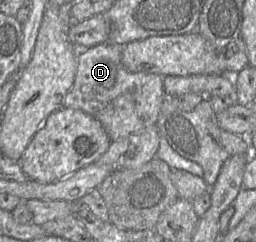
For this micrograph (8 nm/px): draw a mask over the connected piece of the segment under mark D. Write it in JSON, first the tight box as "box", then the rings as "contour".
{"box":[63,42,164,141],"contour":[[[105,42],[79,49],[75,80],[63,103],[63,107],[80,109],[97,119],[111,141],[156,125],[164,99],[163,77],[129,72],[122,64],[123,46]]]}

